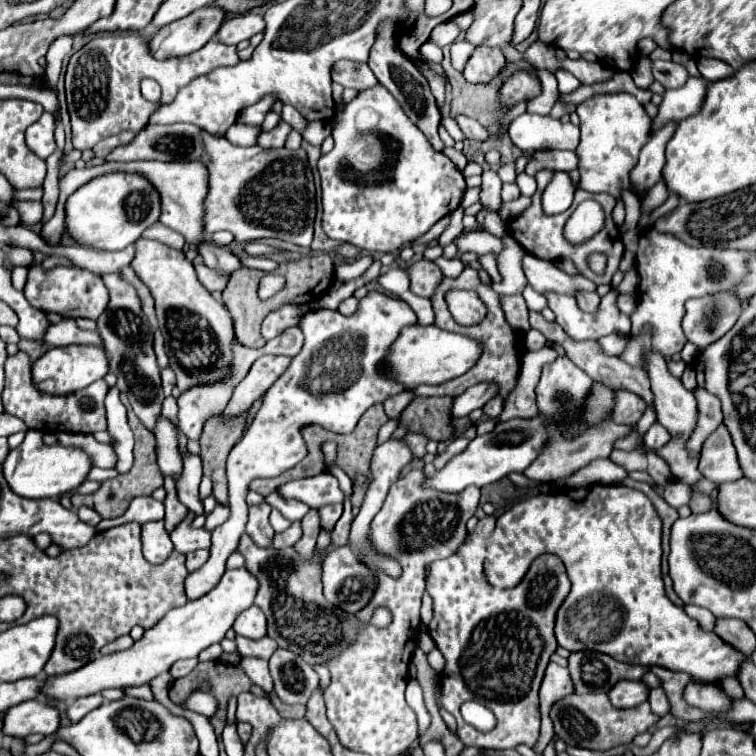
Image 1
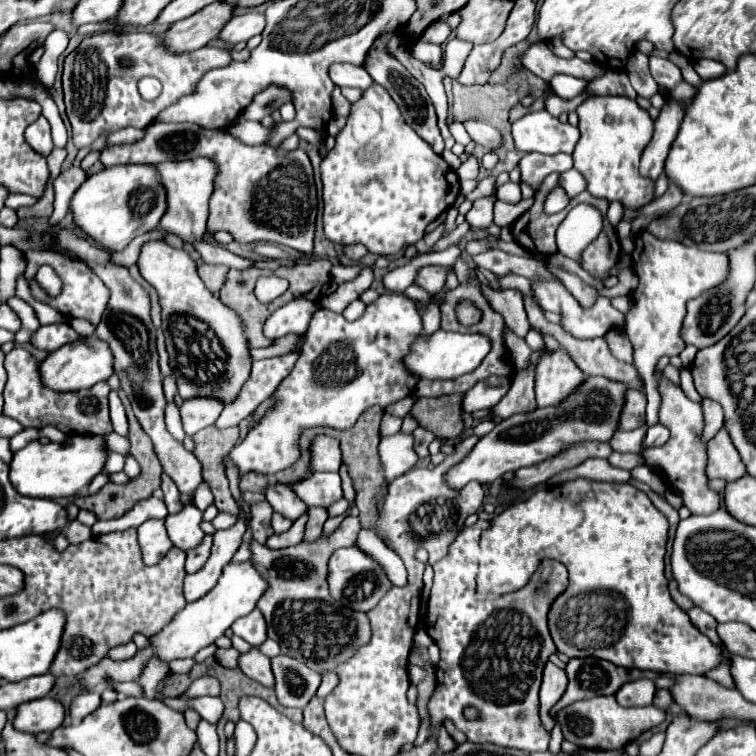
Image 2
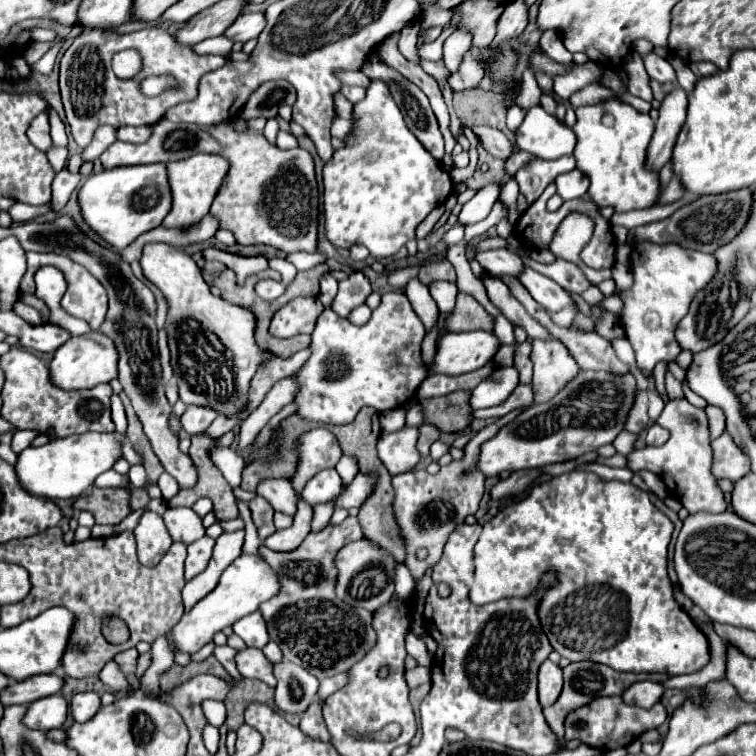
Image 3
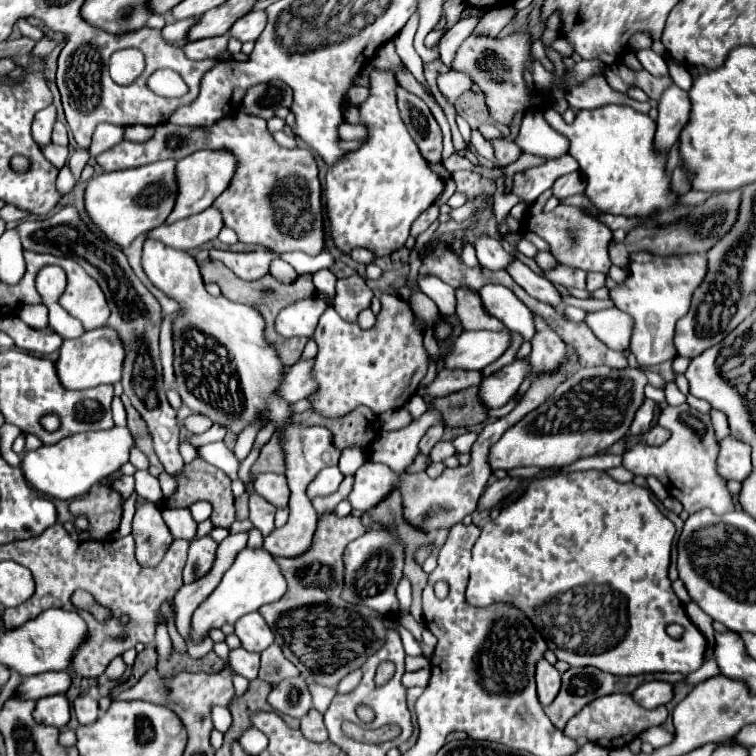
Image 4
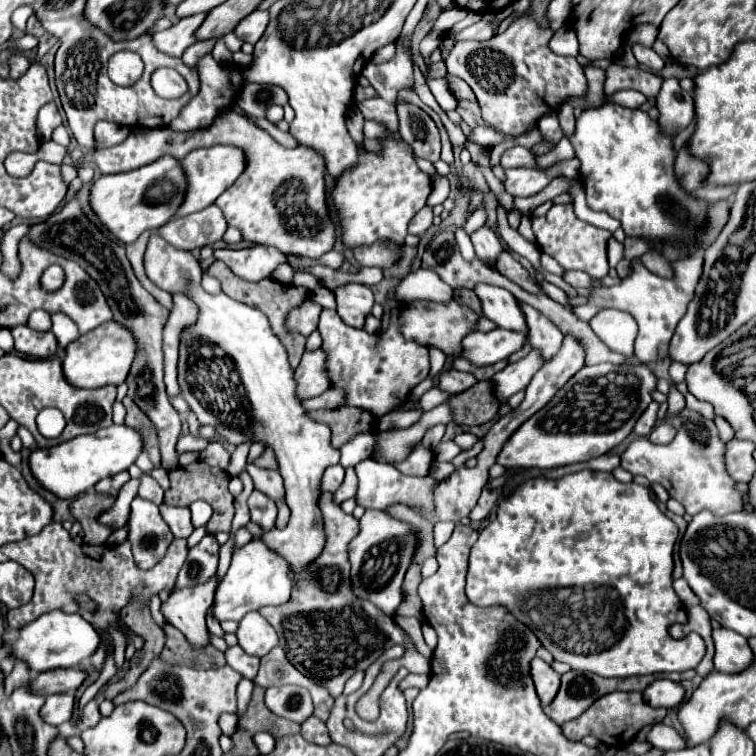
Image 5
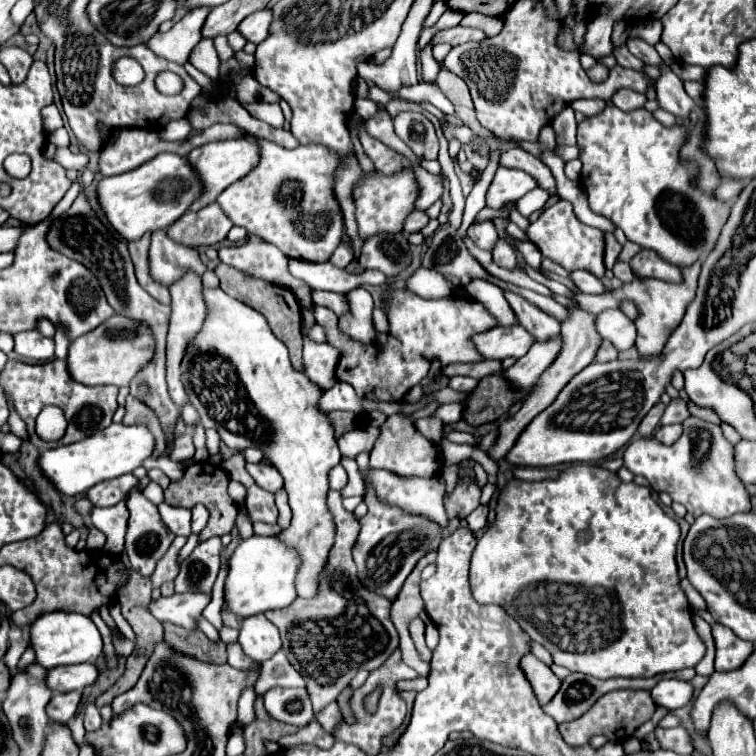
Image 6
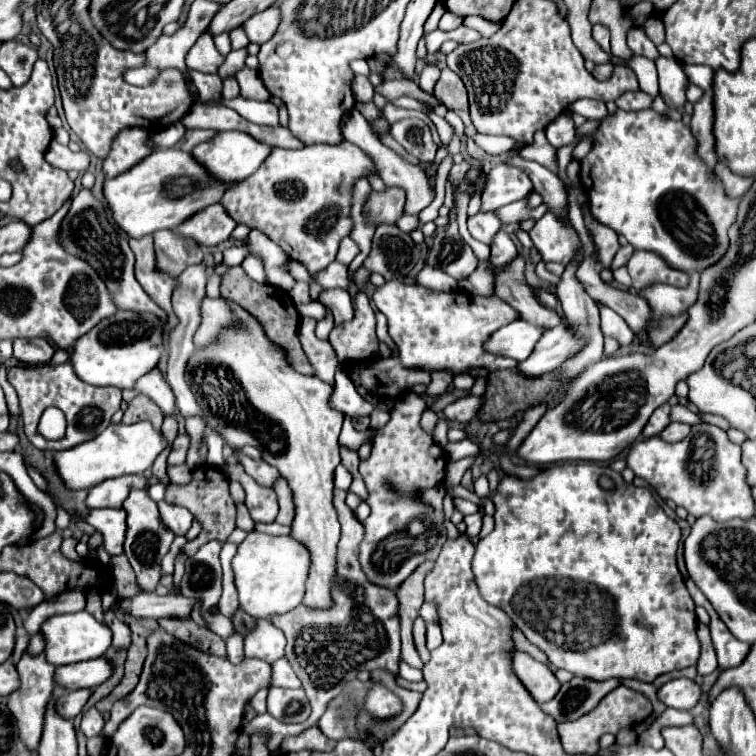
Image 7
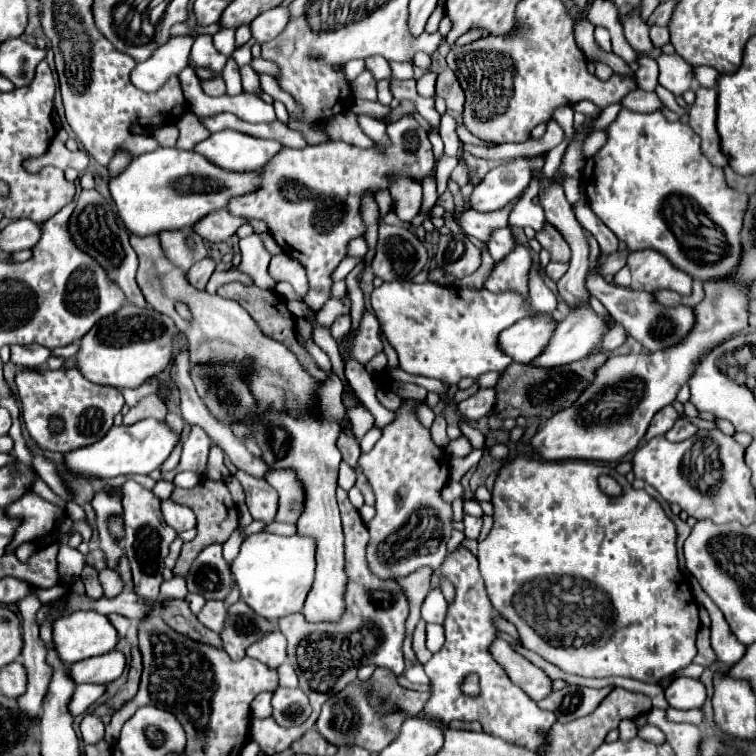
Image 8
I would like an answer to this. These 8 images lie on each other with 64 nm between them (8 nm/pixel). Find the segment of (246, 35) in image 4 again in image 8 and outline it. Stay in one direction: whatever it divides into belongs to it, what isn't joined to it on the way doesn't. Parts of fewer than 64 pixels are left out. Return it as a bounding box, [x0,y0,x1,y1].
[250,6,288,44]

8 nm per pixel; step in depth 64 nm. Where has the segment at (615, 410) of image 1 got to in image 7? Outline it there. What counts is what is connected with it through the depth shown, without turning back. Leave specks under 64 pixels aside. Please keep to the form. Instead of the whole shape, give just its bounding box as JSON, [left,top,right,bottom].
[642,404,670,439]

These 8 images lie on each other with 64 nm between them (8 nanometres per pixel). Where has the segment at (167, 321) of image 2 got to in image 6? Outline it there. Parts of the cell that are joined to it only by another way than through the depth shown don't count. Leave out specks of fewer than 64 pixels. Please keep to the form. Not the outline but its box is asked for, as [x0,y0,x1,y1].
[148,230,340,598]

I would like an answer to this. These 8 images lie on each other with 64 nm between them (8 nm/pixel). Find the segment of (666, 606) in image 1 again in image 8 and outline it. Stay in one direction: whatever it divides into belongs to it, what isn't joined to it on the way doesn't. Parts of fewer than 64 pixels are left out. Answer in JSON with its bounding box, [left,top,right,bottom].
[478,456,700,680]

